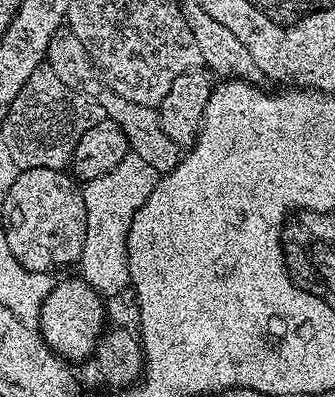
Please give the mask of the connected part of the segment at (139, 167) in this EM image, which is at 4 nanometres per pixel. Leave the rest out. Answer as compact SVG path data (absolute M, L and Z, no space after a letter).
M130 154L103 177L95 177L84 184L81 196L87 213L85 244L79 260L80 278L90 283L98 295L117 295L130 286L128 237L135 213L157 188L159 172L151 169L143 157Z

